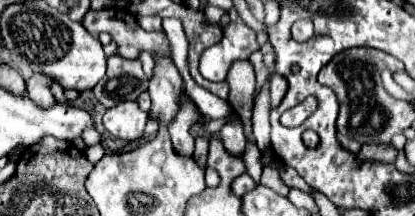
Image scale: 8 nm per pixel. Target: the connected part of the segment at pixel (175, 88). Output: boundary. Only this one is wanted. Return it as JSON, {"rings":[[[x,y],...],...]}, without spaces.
{"rings":[[[154,55],[154,75],[150,77],[148,87],[148,93],[152,97],[150,115],[158,117],[162,125],[168,125],[168,121],[178,111],[178,95],[182,89],[184,83],[174,61],[170,57]]]}

